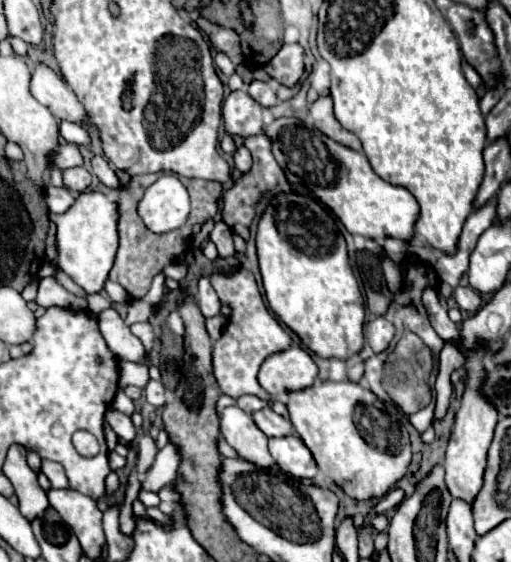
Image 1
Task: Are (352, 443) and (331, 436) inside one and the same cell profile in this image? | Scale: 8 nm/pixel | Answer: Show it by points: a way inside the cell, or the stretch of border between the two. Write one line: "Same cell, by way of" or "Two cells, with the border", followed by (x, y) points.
Same cell, by way of (341, 439)

